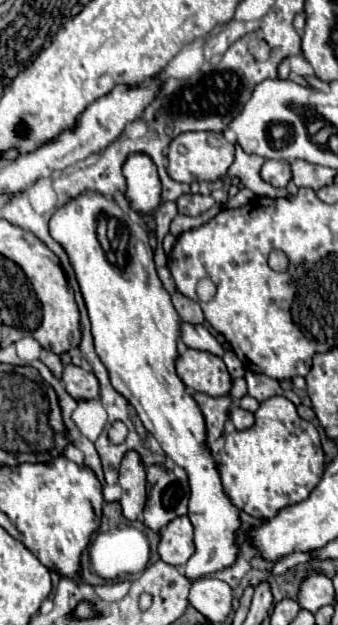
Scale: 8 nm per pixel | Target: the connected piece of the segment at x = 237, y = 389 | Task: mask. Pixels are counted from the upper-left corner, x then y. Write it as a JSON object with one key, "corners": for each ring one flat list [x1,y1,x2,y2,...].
{"corners":[[236,378,236,380,234,380,234,384,232,384,232,390,230,390,230,396,238,402,238,400,242,400,246,394,248,394,246,380,244,380,244,378]]}

